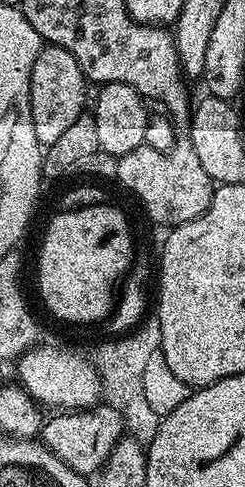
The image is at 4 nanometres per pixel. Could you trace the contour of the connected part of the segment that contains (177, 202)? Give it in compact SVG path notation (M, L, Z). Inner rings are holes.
M179 141L168 153L159 153L145 145L132 149L132 153L119 158L117 182L123 183L146 206L156 222L165 225L199 219L208 209L216 186L208 173L204 173L204 165L200 165L200 157L196 157L196 149L189 141Z

